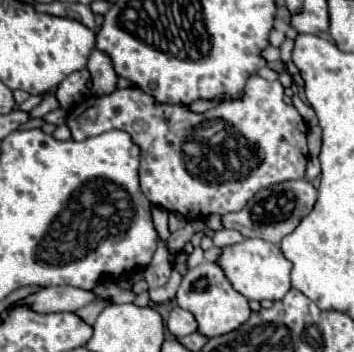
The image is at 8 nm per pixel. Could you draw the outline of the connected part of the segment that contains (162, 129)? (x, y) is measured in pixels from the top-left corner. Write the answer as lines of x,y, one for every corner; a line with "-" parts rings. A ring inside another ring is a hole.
249,77
239,99
227,99
205,113
193,113
183,103
157,103
155,97
143,93
139,87
117,89
111,95
93,95
87,101
83,101
83,105
71,109
67,125
75,141
83,141
111,129
129,133
135,145
141,149
139,179
145,197
157,207
183,215
187,221
205,219
213,213
225,215
231,211
239,211
263,187
289,179
305,179
309,155
307,123
293,105
287,105
283,101
283,85
279,81

